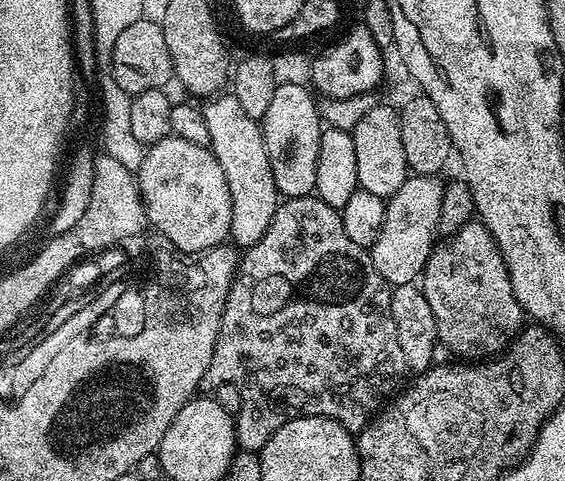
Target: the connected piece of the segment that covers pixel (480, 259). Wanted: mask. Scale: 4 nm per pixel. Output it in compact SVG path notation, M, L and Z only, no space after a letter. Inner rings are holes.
M479 221L462 225L443 242L433 246L432 255L428 258L422 276L422 290L426 301L430 301L431 312L434 313L437 340L443 346L445 343L461 360L491 360L501 351L507 351L508 344L520 334L526 323L522 305L518 297L514 297L514 285L510 285L506 261L492 234Z

